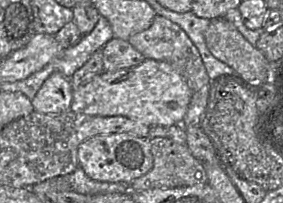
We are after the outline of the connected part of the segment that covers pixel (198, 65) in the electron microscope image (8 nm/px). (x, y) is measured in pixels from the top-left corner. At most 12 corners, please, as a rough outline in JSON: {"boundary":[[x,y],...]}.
{"boundary":[[156,16],[128,42],[167,62],[192,98],[182,125],[200,125],[213,87],[186,32]]}

